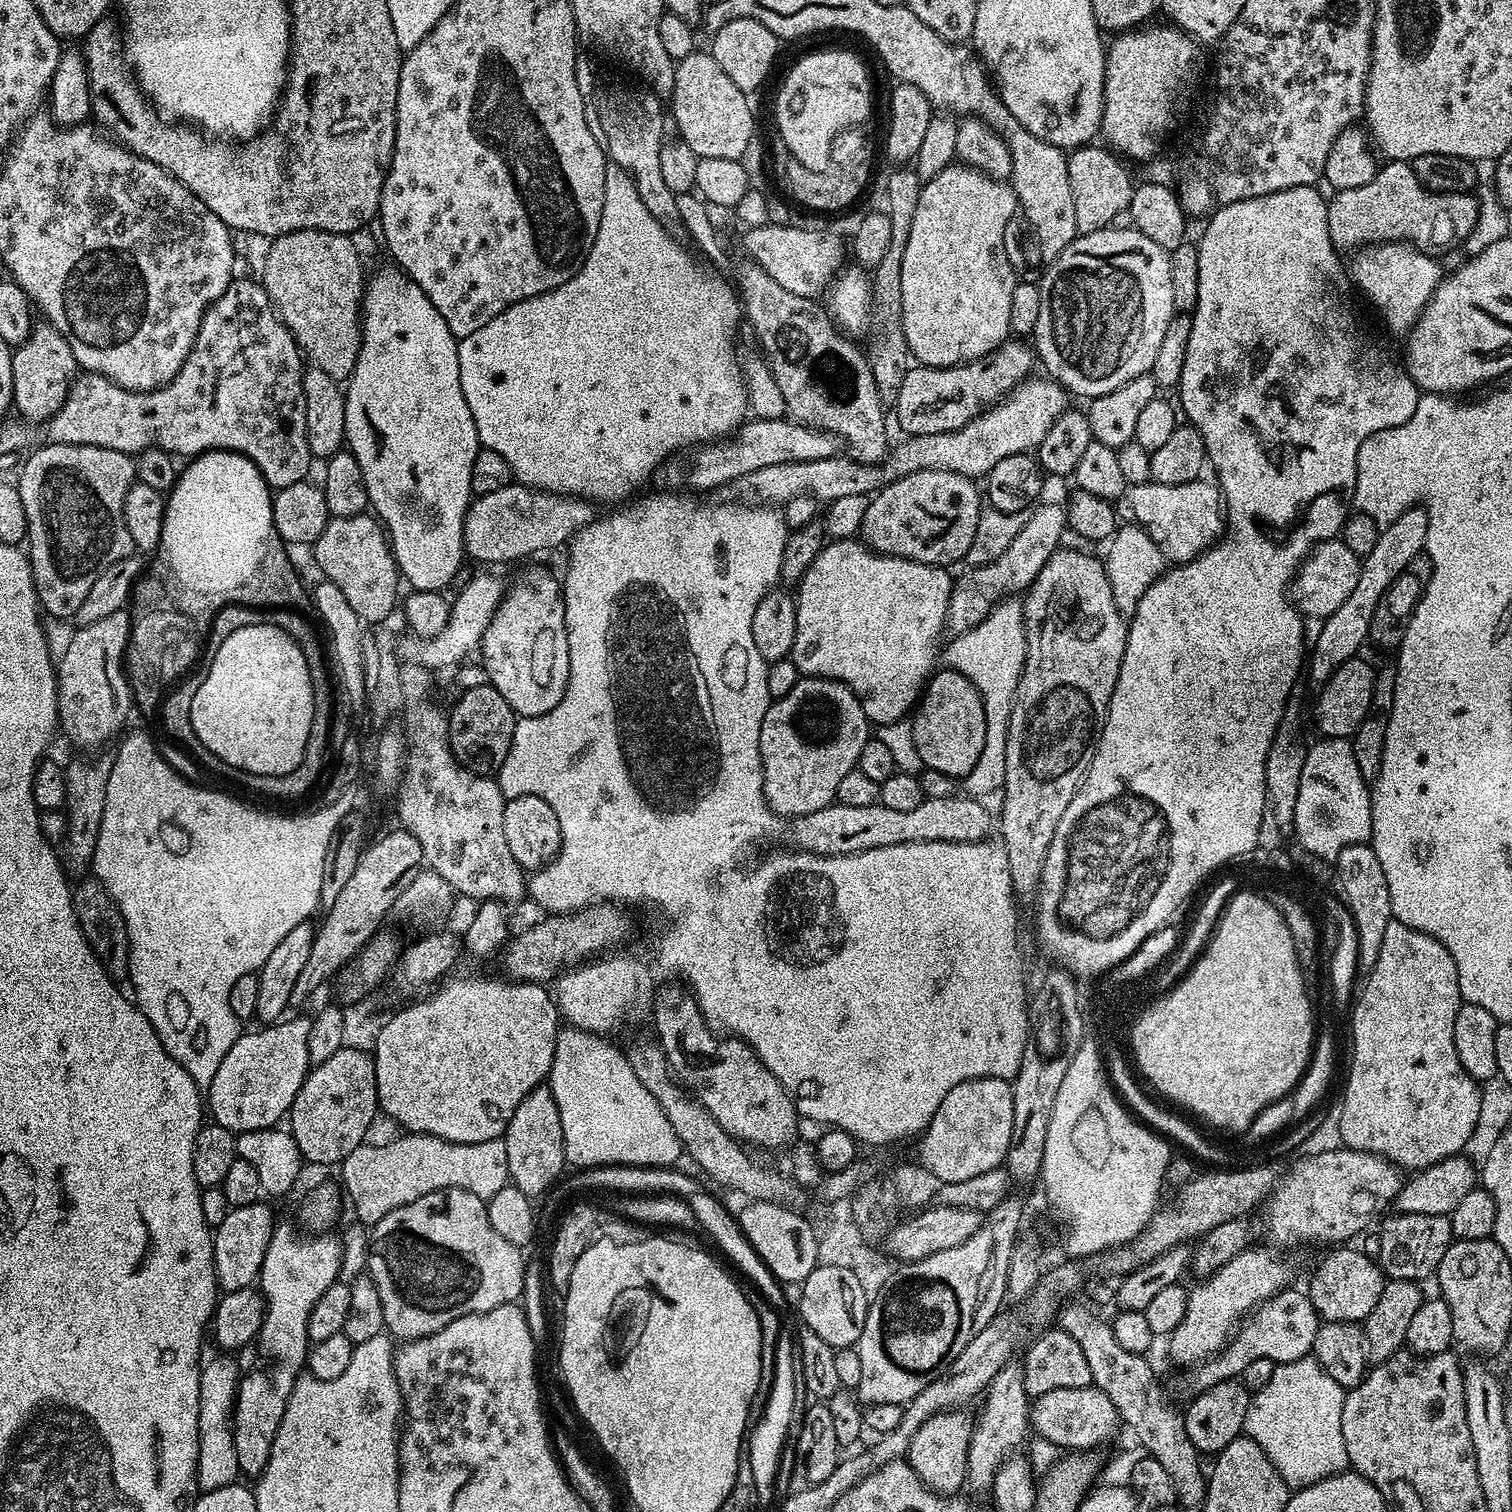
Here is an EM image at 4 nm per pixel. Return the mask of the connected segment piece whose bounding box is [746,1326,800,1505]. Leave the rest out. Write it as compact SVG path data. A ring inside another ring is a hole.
M788 1326L781 1327L779 1340L776 1343L775 1376L774 1385L771 1386L770 1399L766 1404L766 1411L759 1420L758 1426L749 1431L746 1440L746 1451L750 1454L750 1466L753 1467L756 1499L761 1505L768 1503L774 1496L774 1486L780 1468L780 1458L784 1442L787 1434L789 1437L794 1422L792 1414L796 1404L796 1394L800 1392L795 1344L795 1333L791 1332ZM791 1422L792 1425L790 1426Z

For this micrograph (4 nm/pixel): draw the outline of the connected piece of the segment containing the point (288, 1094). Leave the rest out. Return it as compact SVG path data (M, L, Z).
M298 1014L296 1018L289 1018L262 1026L260 1030L254 1032L245 1031L234 1046L230 1048L228 1054L219 1063L218 1071L214 1074L214 1079L206 1089L206 1106L213 1120L228 1129L233 1134L246 1131L254 1131L275 1127L283 1115L284 1117L291 1111L294 1098L301 1089L302 1082L308 1075L311 1067L309 1058L309 1038L310 1026L309 1017L302 1017Z

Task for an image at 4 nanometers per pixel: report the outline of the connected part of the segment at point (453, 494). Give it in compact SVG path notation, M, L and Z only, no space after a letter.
M399 267L384 268L376 277L367 281L362 305L362 331L360 334L360 353L358 362L351 376L346 381L344 401L346 402L346 430L344 438L347 451L354 454L358 466L362 466L362 478L366 482L366 494L371 511L378 517L386 529L389 544L392 546L392 557L396 559L396 567L405 581L412 580L411 587L416 590L444 590L447 584L460 572L460 563L466 560L464 551L464 519L468 513L468 505L474 499L472 491L472 471L474 458L481 450L478 430L474 418L470 414L470 406L466 406L466 394L462 394L462 382L458 370L458 337L446 326L446 318L434 310L434 302L426 298L422 286L418 286Z

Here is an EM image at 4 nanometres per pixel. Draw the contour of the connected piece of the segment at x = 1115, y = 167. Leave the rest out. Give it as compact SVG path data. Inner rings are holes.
M1081 146L1067 153L1070 194L1074 194L1074 222L1081 236L1115 225L1119 221L1116 219L1128 212L1134 187L1134 179L1124 169L1125 161L1115 151L1104 146L1092 147L1096 146Z

